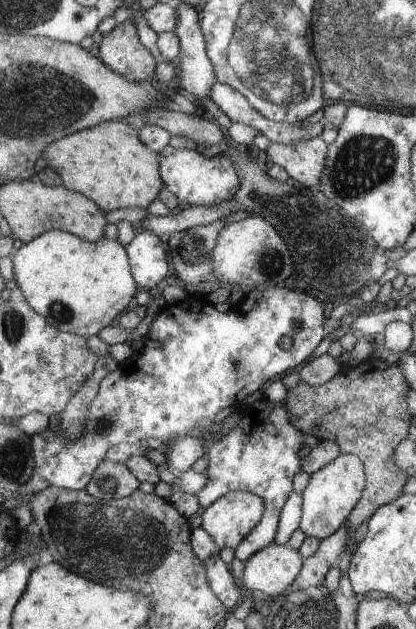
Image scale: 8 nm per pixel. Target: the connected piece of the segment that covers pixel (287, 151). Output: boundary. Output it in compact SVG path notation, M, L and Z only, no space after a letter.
M322 137L295 141L293 145L270 143L265 149L269 164L283 167L291 178L310 190L319 189L330 145Z

